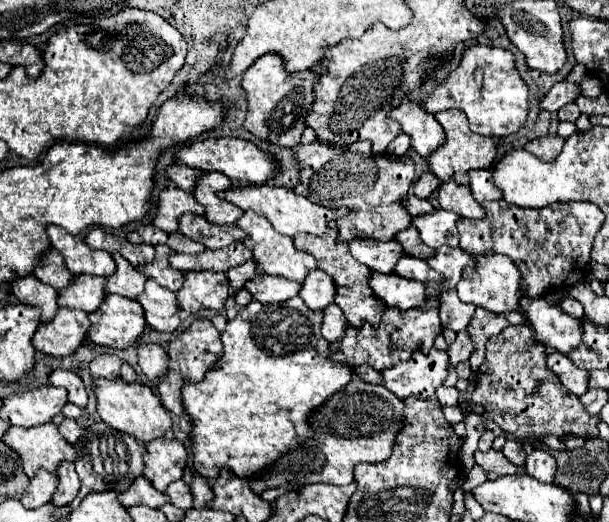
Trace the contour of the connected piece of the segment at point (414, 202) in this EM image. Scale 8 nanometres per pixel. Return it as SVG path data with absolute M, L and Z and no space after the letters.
M413 194L409 198L405 198L405 210L411 212L411 216L423 216L427 212L435 212L435 208L431 206L429 200L421 200L421 198L415 198Z

